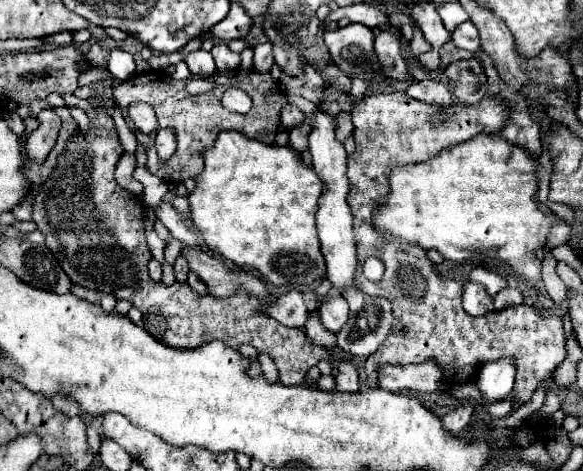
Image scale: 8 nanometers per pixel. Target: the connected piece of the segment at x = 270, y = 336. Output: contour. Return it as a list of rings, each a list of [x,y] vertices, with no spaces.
[[[89,97],[89,103],[93,105],[93,111],[87,113],[89,131],[83,133],[79,127],[73,131],[63,153],[57,157],[51,177],[39,187],[33,203],[33,221],[69,279],[75,285],[131,301],[143,313],[143,327],[169,347],[195,349],[215,339],[233,349],[249,343],[259,353],[271,355],[283,385],[299,385],[305,373],[319,361],[333,365],[335,357],[325,347],[311,343],[305,327],[285,327],[265,315],[259,307],[267,305],[267,301],[249,295],[245,289],[237,289],[227,299],[217,299],[195,295],[189,285],[175,283],[165,287],[151,281],[147,265],[152,254],[143,227],[145,209],[137,197],[115,181],[115,165],[123,155],[123,147],[113,117],[107,113],[103,97]]]

